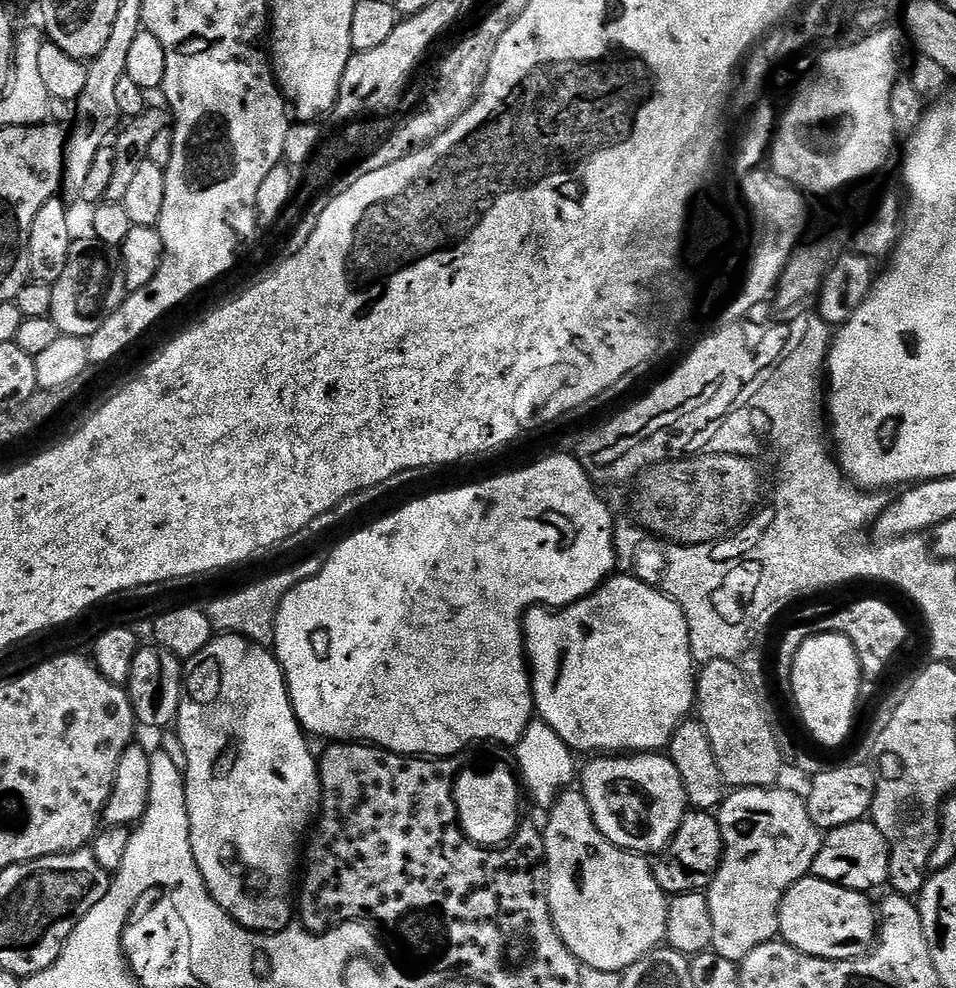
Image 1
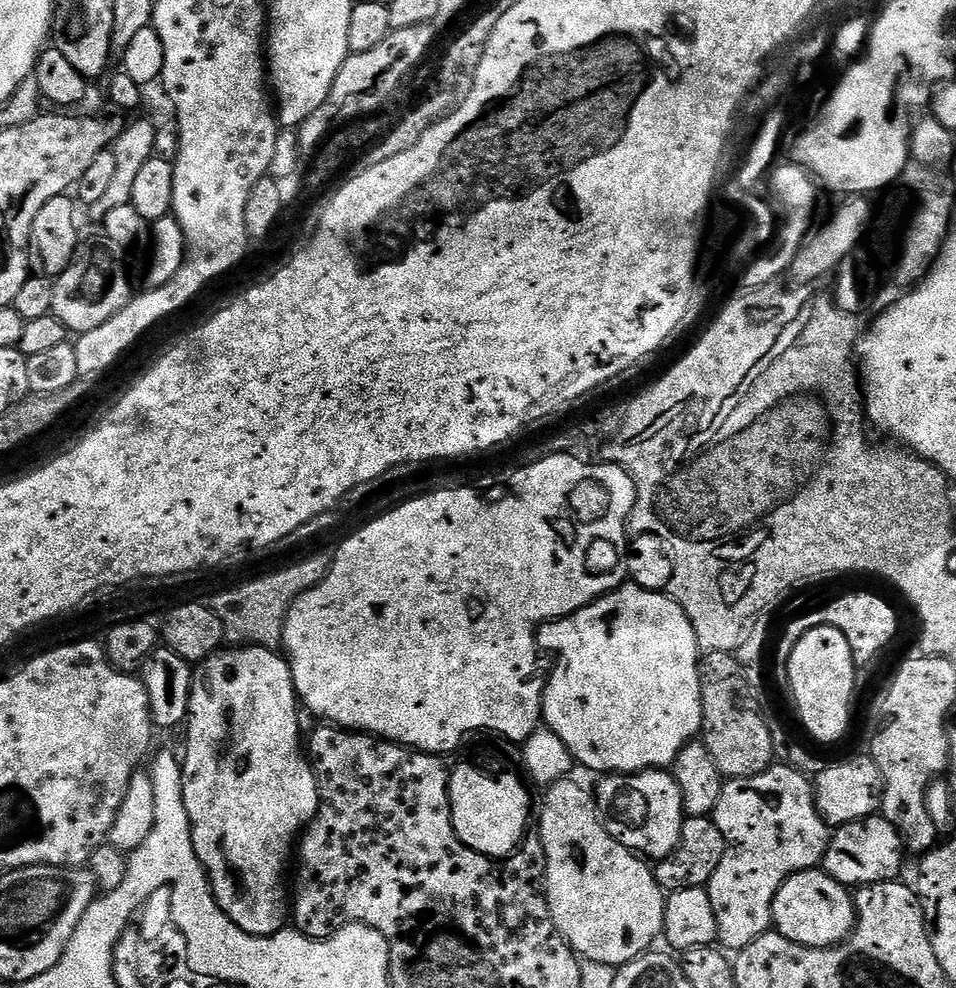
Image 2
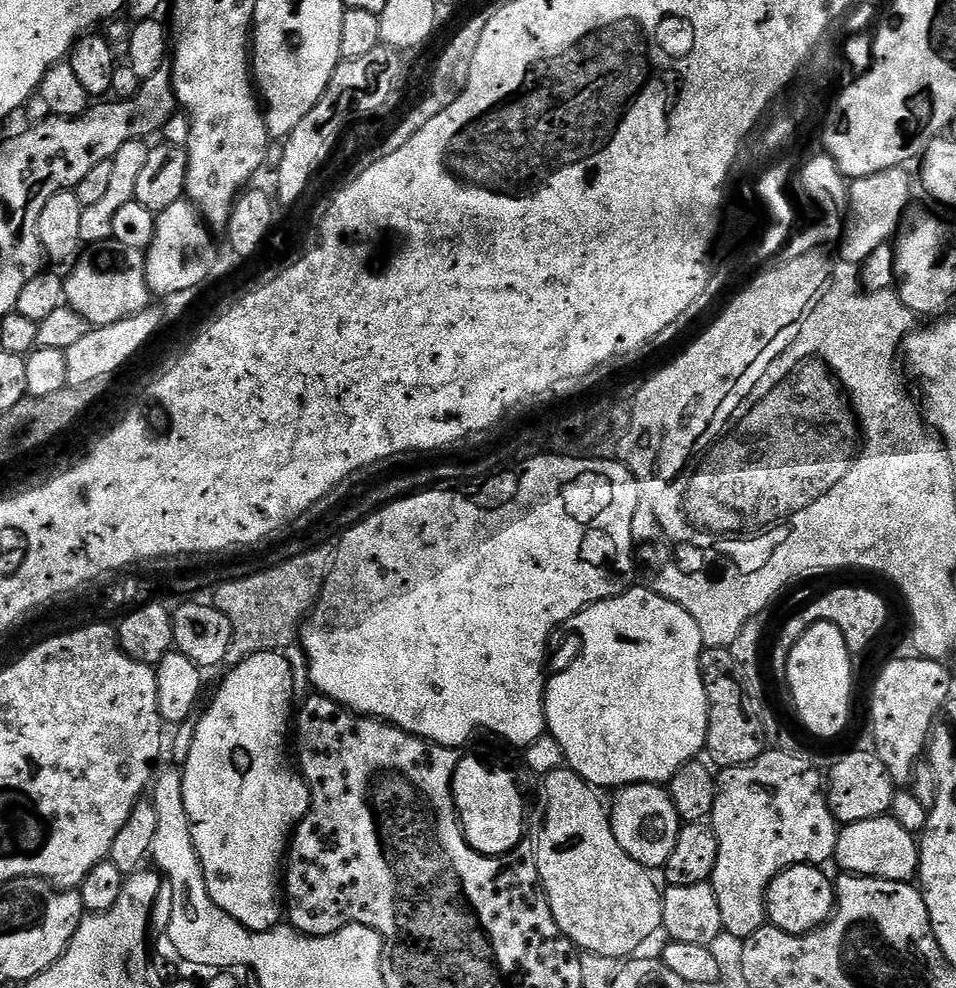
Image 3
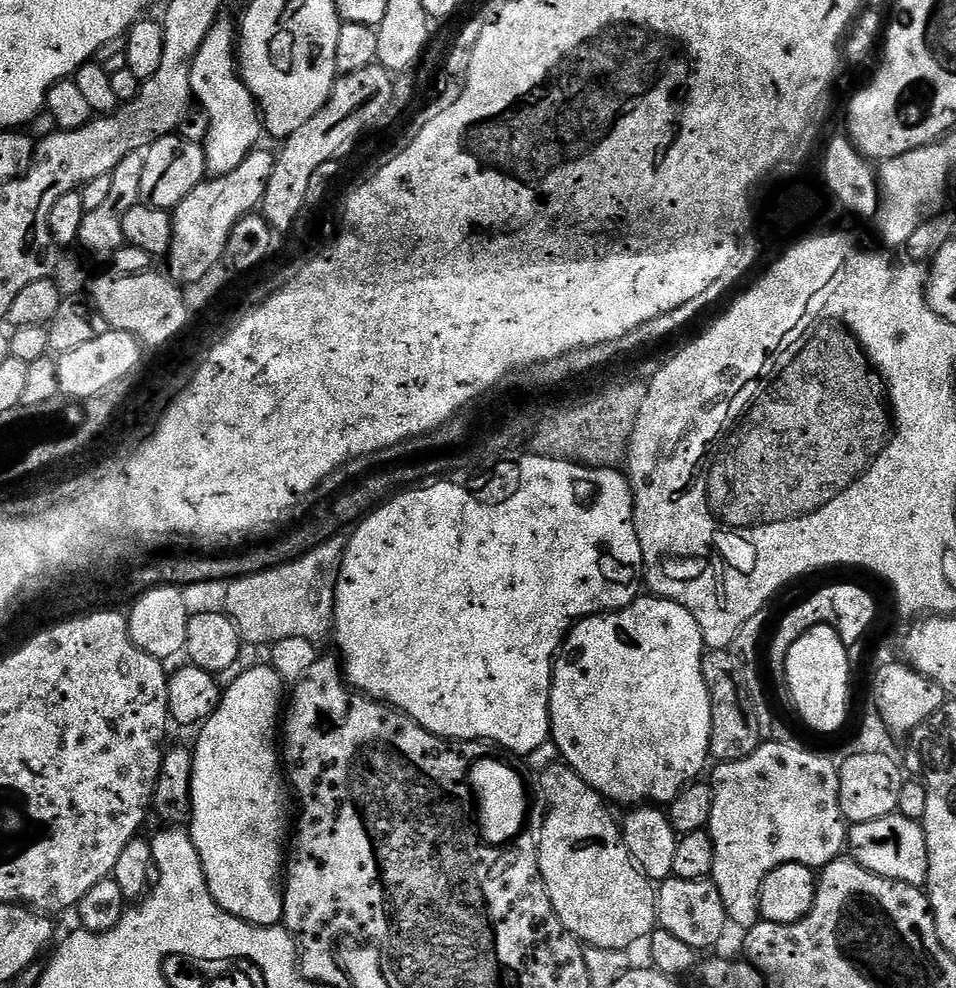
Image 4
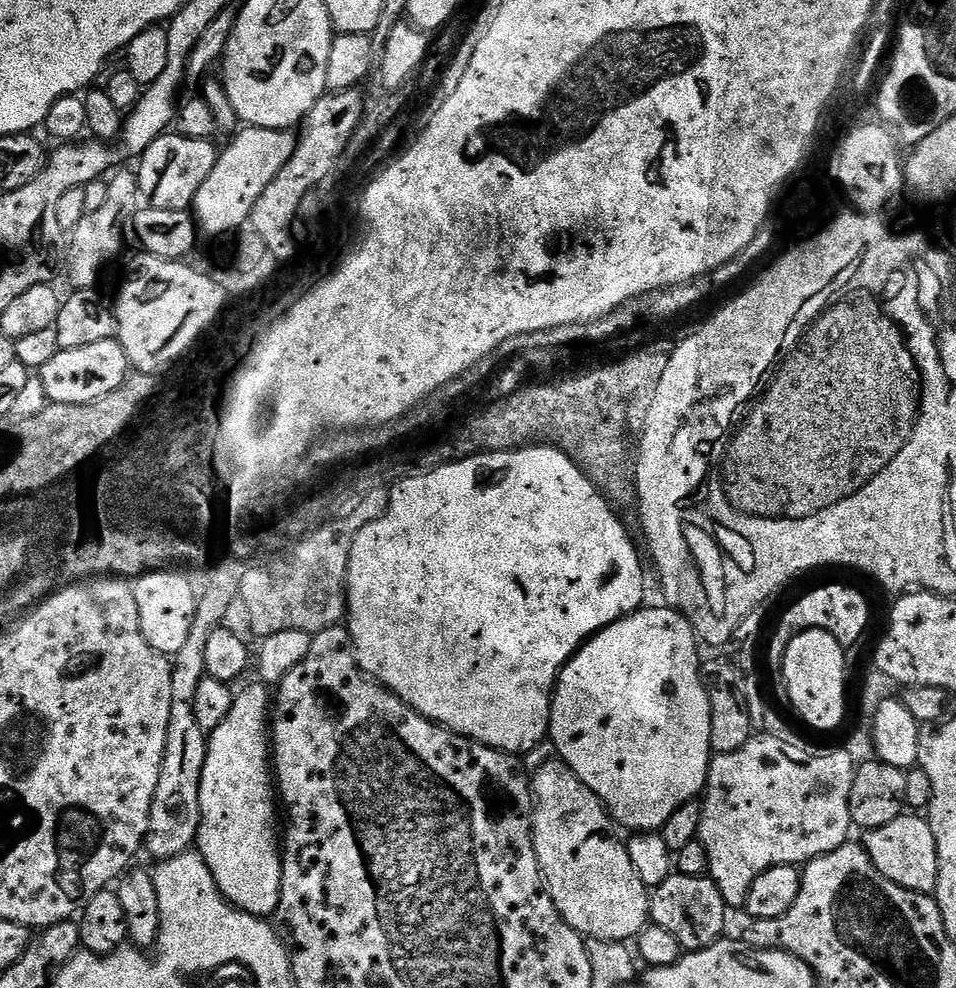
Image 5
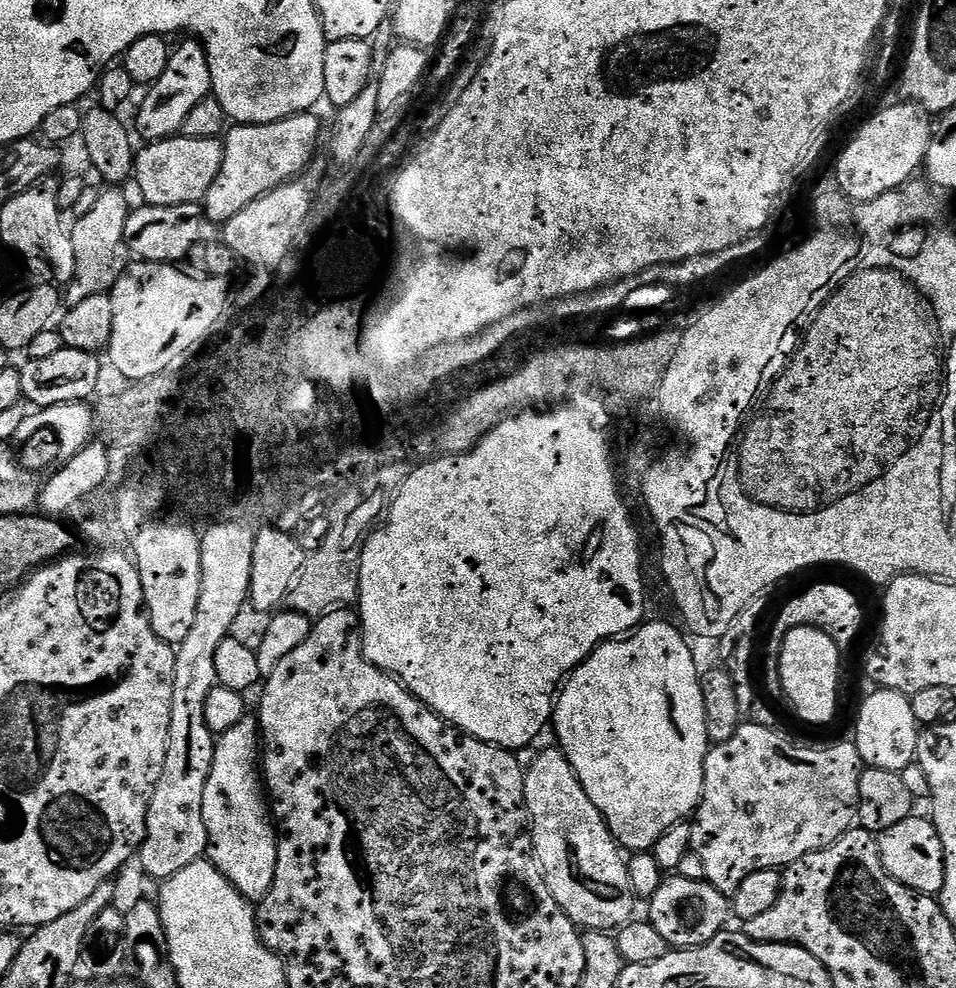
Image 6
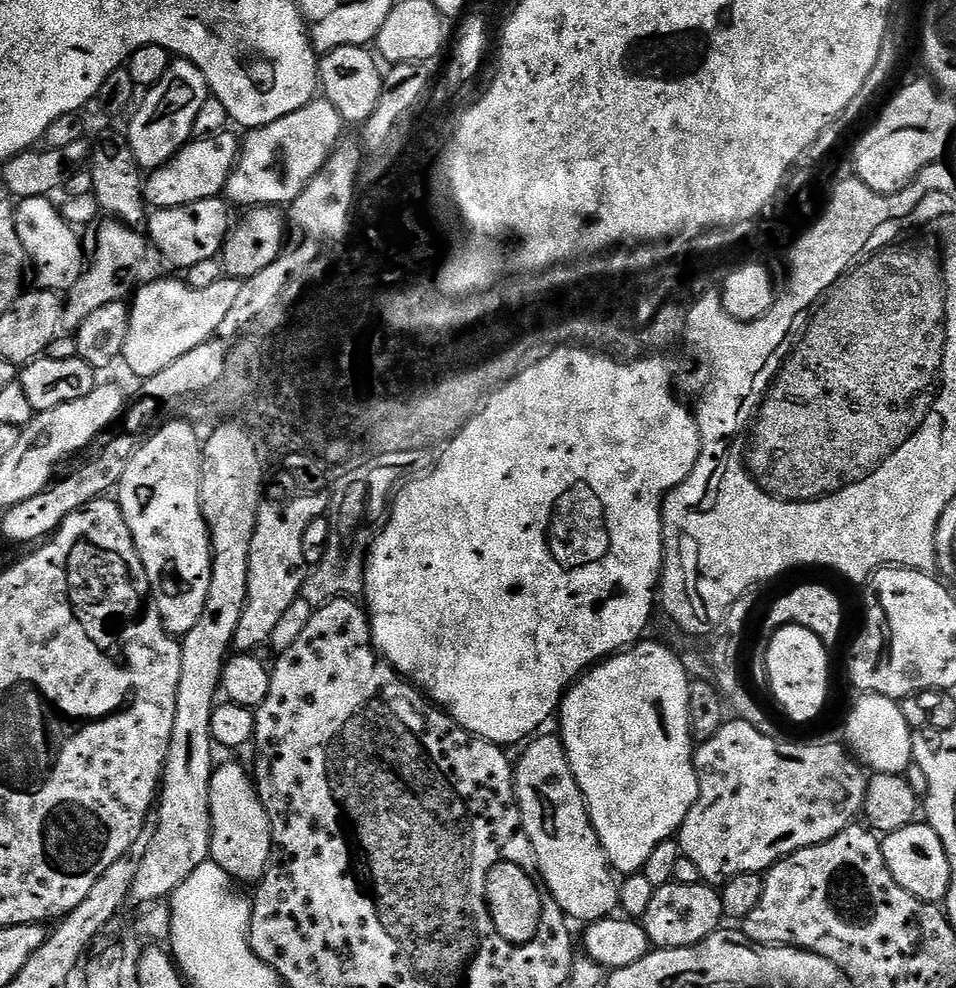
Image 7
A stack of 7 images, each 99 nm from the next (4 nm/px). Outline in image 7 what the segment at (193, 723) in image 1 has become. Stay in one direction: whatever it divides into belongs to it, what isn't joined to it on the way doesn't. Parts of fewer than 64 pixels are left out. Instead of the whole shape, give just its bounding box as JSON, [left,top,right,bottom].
[210,764,272,882]

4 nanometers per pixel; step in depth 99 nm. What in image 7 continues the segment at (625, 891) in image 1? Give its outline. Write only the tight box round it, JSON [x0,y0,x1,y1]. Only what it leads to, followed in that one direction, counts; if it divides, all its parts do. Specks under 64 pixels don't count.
[514,734,621,922]

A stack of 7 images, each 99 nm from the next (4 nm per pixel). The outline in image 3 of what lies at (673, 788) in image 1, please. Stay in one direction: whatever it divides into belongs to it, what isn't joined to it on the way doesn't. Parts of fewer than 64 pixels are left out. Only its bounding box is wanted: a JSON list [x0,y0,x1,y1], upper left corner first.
[610,784,682,869]

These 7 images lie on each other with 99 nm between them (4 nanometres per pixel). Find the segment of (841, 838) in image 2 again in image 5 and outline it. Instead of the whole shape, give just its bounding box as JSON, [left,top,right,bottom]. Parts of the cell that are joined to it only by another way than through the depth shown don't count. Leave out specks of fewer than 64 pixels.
[862,814,938,893]

